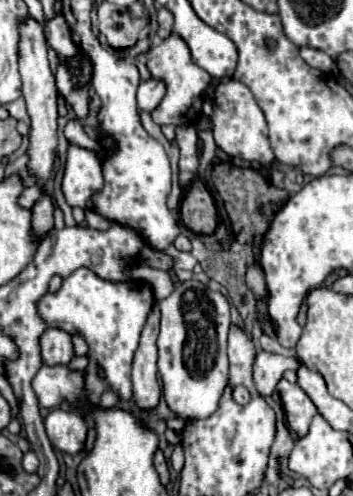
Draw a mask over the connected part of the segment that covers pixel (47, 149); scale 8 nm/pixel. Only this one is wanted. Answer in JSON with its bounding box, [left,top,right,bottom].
[18,17,58,185]

